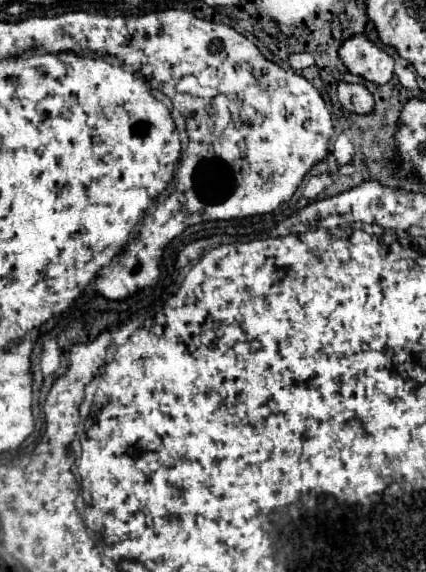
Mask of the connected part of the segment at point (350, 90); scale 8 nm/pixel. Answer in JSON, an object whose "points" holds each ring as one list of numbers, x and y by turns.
{"points":[[337,82,337,98,341,106,353,114,369,114,373,110,373,96,363,84]]}

